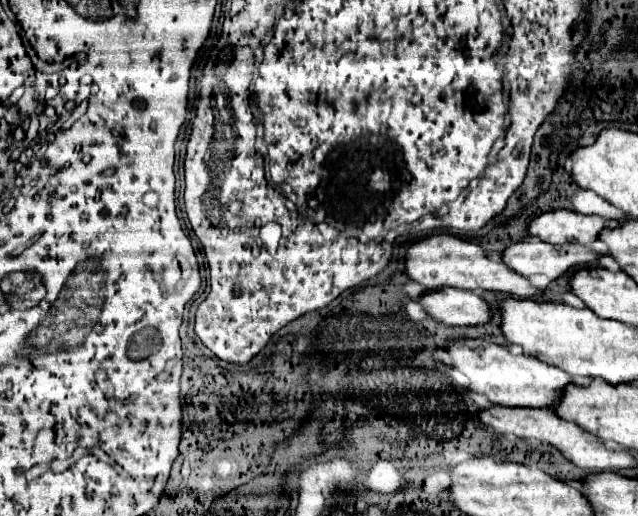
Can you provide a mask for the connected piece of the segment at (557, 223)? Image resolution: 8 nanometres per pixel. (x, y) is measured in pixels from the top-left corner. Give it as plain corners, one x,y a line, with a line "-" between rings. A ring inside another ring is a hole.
550,210
528,222
530,236
550,244
578,242
588,244
598,238
602,226
618,226
618,220
606,220
600,216
586,216
570,210

